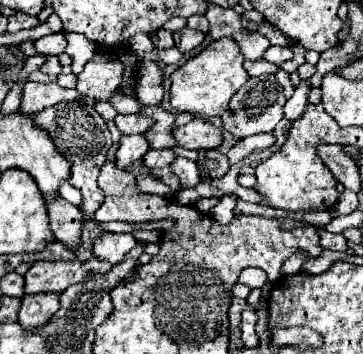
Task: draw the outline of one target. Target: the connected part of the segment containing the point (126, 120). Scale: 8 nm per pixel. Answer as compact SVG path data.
M116 115L116 125L120 133L132 135L132 133L144 133L154 125L154 119L144 117L144 115Z

